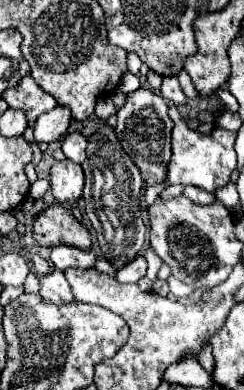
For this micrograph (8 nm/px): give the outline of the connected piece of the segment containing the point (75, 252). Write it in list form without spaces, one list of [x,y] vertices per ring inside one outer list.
[[[56,246],[56,248],[52,248],[50,258],[58,270],[94,266],[94,262],[96,262],[96,256],[90,250],[80,250],[74,246]]]

